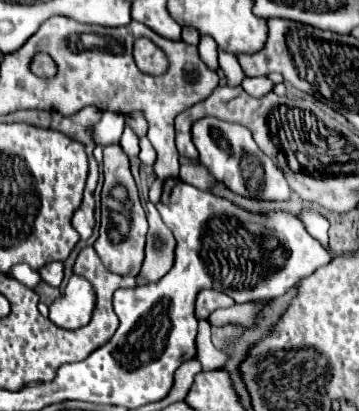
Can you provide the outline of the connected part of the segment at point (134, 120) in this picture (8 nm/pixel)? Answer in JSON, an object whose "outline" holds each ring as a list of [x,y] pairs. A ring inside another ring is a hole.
{"outline":[[[133,113],[131,117],[127,115],[125,121],[127,121],[127,125],[129,125],[139,137],[143,137],[143,135],[147,133],[147,121],[145,121],[145,117],[143,117],[141,113]]]}

